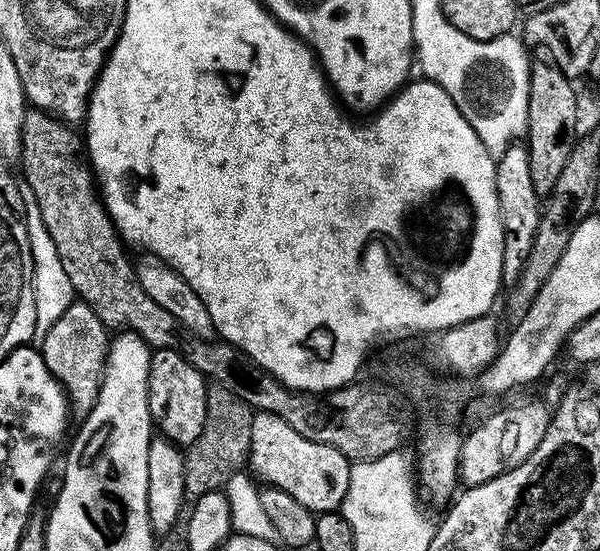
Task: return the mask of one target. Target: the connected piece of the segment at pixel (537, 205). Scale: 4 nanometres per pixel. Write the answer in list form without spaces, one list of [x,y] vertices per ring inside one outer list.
[[[516,141],[495,160],[497,181],[497,205],[501,209],[503,226],[503,252],[501,253],[502,286],[509,289],[521,277],[525,261],[529,261],[529,249],[533,249],[533,237],[541,214],[541,196],[533,189],[529,173],[529,153],[522,142]]]

